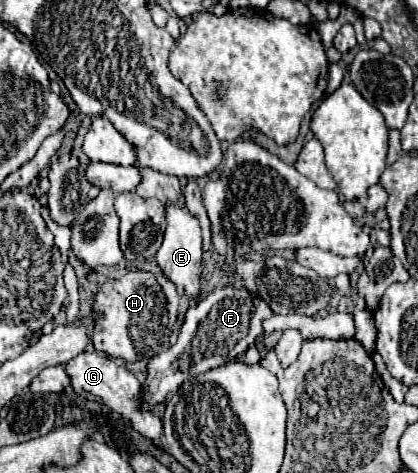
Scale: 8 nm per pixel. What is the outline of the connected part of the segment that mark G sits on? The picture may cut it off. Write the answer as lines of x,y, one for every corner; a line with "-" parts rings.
85,351
85,353
77,355
75,359
69,359
65,363
65,371
67,371
67,375
71,379
71,387
77,395
81,395
85,399
91,399
91,401
105,403
111,411
129,419
135,431
153,439
155,445
161,445
159,443
159,437
163,433
161,419
155,411
139,411
141,409
141,395
143,395
141,383
123,365
117,365
117,363
113,363
113,359
109,359
105,355
99,355
95,351

